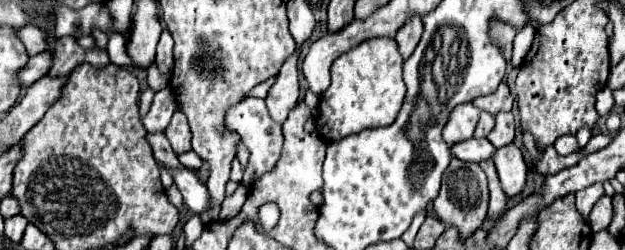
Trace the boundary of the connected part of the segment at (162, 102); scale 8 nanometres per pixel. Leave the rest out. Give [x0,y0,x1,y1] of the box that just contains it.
[142,87,176,133]

